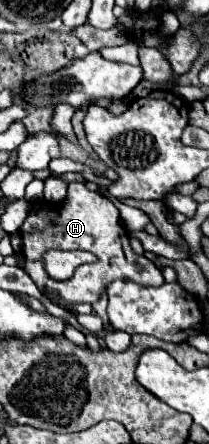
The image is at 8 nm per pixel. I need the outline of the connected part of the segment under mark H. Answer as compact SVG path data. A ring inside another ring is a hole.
M68 183L68 193L62 203L46 203L36 201L30 203L28 217L20 225L22 235L22 251L26 255L26 271L32 277L32 281L38 285L38 289L56 289L66 305L72 303L94 303L100 299L102 291L106 291L106 285L116 279L130 279L134 283L142 285L162 285L164 277L158 271L158 267L148 261L142 255L136 255L130 247L128 231L124 229L120 221L118 207L102 197L100 193L92 193L84 183ZM48 249L82 249L96 255L94 263L80 265L72 279L68 281L54 281L46 275L42 265L42 255Z

